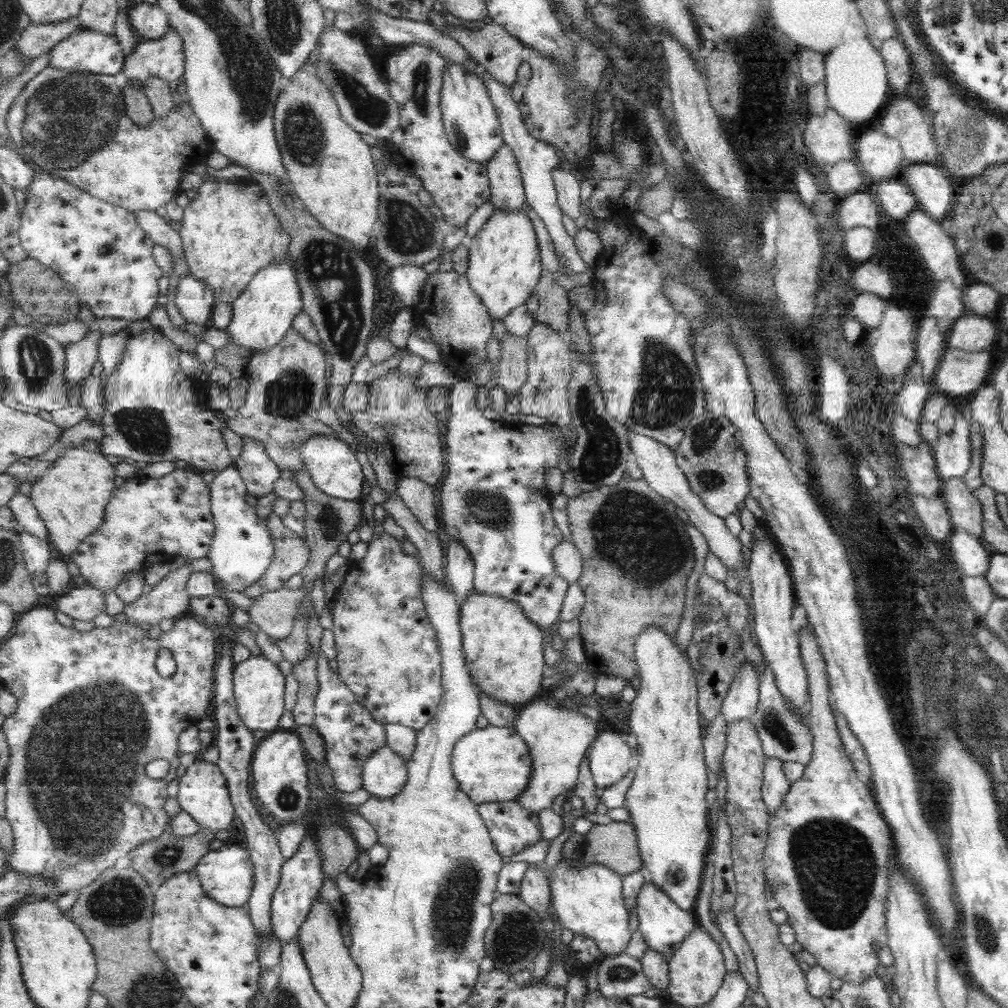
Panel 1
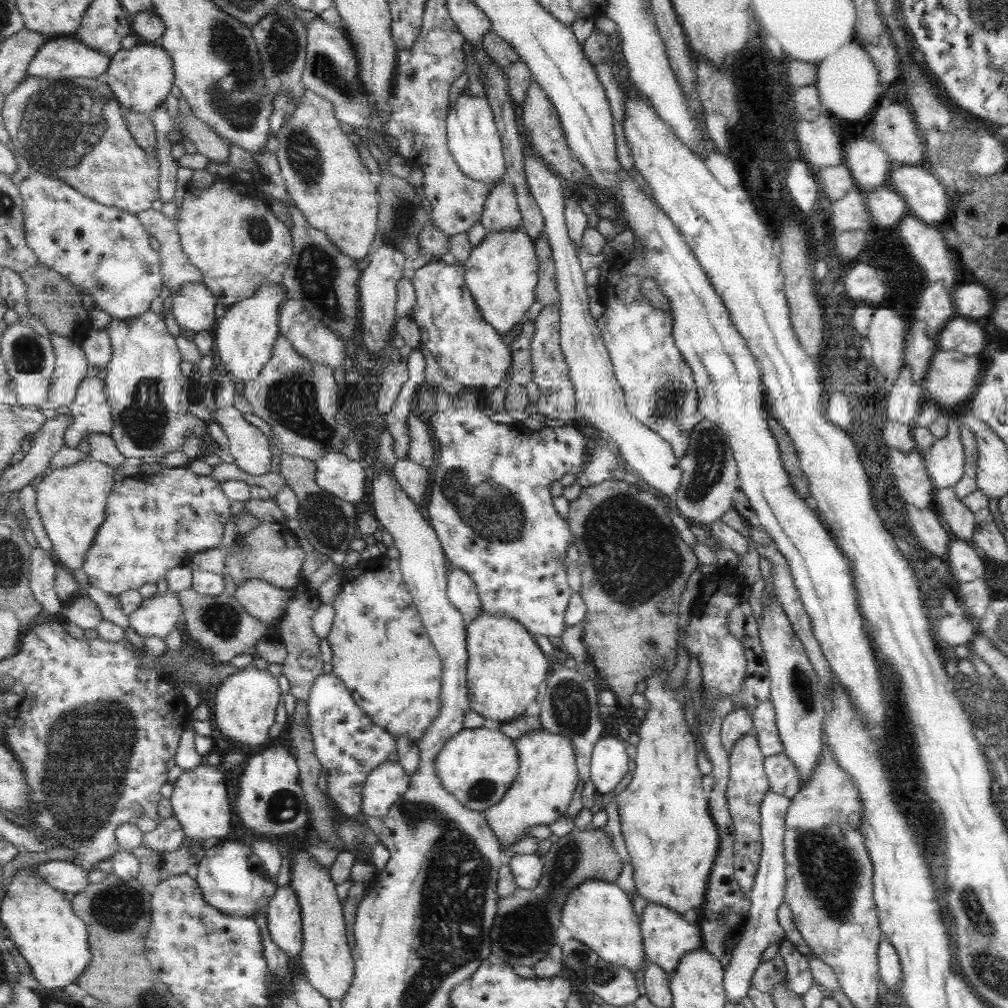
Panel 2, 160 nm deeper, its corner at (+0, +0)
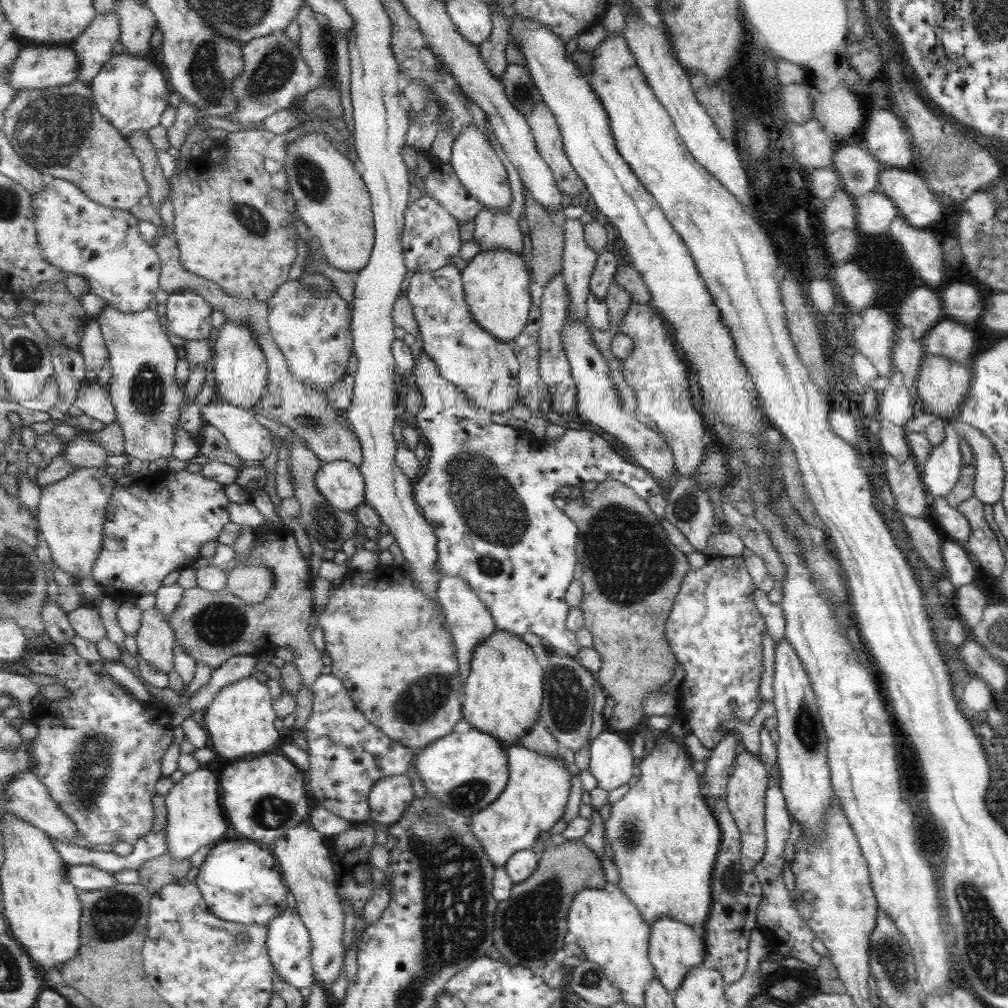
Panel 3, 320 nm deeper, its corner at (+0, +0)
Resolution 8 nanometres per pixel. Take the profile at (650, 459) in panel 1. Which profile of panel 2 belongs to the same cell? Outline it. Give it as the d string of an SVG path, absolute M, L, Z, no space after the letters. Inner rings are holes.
M527 150L527 180L542 213L546 235L552 246L556 262L557 284L560 292L561 346L567 365L570 366L571 380L574 381L577 397L577 415L581 421L590 423L600 432L605 432L618 446L621 458L633 473L636 473L649 487L662 497L673 497L683 483L683 469L680 458L675 456L673 447L667 440L649 426L633 416L628 410L623 387L615 376L610 353L604 344L596 318L590 311L590 296L587 292L586 272L577 258L577 248L568 233L566 221L566 199L563 186L556 178L557 173L541 156L535 158Z

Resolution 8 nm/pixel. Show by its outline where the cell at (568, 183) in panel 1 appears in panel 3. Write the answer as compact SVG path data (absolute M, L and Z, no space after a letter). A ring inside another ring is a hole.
M566 219L564 265L561 273L570 294L570 312L586 320L591 275L600 253L587 244L584 228L581 220Z

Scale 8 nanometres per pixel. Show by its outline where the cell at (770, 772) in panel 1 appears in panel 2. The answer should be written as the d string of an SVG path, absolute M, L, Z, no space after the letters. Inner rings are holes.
M767 791L761 805L761 838L762 853L758 860L757 874L754 876L754 886L745 896L750 900L747 920L740 939L736 942L727 967L723 969L722 985L726 994L726 1002L738 1004L750 988L750 979L757 969L761 952L784 937L783 929L777 924L775 910L783 901L785 889L784 857L782 837L784 832L784 814L789 807L790 798Z

